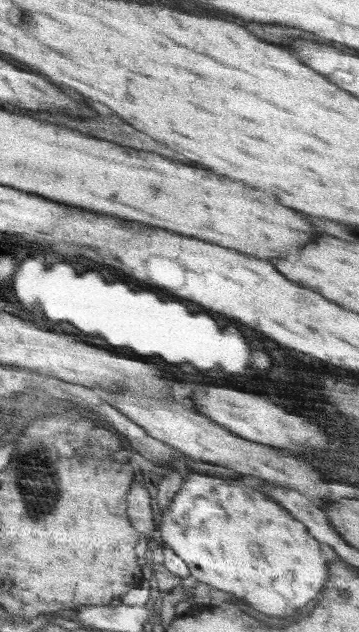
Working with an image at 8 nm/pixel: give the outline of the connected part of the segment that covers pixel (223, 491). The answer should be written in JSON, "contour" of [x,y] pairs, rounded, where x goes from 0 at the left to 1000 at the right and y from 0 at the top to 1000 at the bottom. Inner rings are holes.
{"contour":[[[526,752],[510,758],[507,771],[448,813],[437,850],[448,861],[518,889],[535,913],[685,948],[708,964],[719,957],[719,967],[741,973],[813,973],[830,960],[847,960],[864,948],[880,948],[903,929],[903,919],[914,916],[916,897],[908,897],[908,884],[891,875],[891,859],[877,848],[864,847],[836,823],[825,824],[769,793],[724,777],[708,777],[699,769],[674,771],[671,763],[657,767],[624,764],[616,756]]]}

